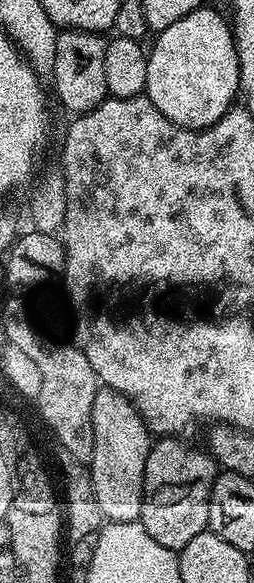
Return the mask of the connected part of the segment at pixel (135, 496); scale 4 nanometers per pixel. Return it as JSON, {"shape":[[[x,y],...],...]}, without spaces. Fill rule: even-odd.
{"shape":[[[104,386],[97,391],[92,407],[92,459],[90,473],[93,494],[105,521],[131,524],[139,521],[144,501],[144,471],[153,437],[138,410],[121,392]]]}

